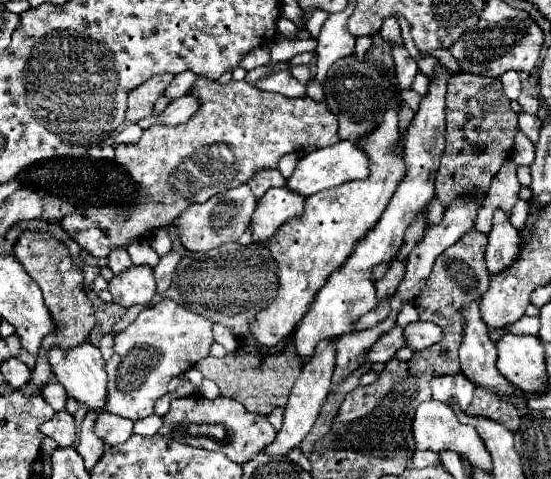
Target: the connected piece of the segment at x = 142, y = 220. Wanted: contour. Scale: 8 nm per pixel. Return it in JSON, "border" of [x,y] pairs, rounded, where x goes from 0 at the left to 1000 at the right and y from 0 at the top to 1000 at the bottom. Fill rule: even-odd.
{"border":[[[358,165],[354,182],[350,182],[350,194],[365,194],[365,223],[358,232],[358,240],[350,240],[350,248],[343,248],[336,261],[278,261],[270,269],[260,273],[260,286],[252,290],[252,299],[245,303],[209,303],[209,332],[230,349],[230,357],[238,361],[241,378],[252,386],[252,411],[249,411],[249,424],[241,424],[234,436],[220,436],[220,432],[191,432],[191,436],[154,436],[154,441],[136,441],[132,449],[122,449],[111,457],[111,474],[151,516],[158,520],[162,528],[169,528],[172,537],[194,537],[201,516],[212,516],[212,511],[230,511],[238,499],[252,499],[260,495],[260,486],[267,486],[270,478],[285,478],[285,474],[307,474],[314,470],[314,461],[328,449],[328,441],[336,432],[343,432],[347,424],[368,424],[376,420],[379,411],[401,403],[401,399],[412,399],[419,390],[430,390],[437,382],[448,382],[470,353],[499,353],[506,332],[521,319],[532,319],[532,315],[543,315],[550,307],[593,307],[593,303],[604,303],[612,299],[612,273],[613,273],[613,248],[612,242],[601,236],[590,209],[575,213],[563,203],[550,205],[525,205],[514,203],[514,198],[503,198],[503,194],[485,194],[485,190],[470,190],[466,182],[452,182],[448,173],[441,169],[416,169],[412,177],[401,177],[394,169],[383,169],[383,165]]]}

